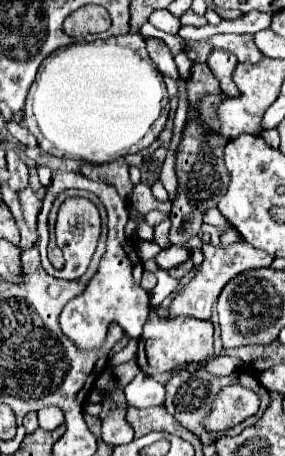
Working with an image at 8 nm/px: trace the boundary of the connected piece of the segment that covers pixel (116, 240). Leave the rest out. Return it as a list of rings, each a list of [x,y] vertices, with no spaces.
[[[55,173],[53,177],[53,185],[51,189],[47,191],[47,197],[43,201],[43,211],[39,215],[39,249],[41,249],[41,264],[45,271],[56,278],[64,280],[78,279],[85,273],[83,265],[75,269],[73,265],[73,271],[71,269],[65,269],[65,266],[58,270],[55,269],[49,259],[47,259],[47,241],[49,241],[49,229],[47,229],[47,215],[51,211],[53,201],[57,199],[57,195],[65,189],[87,189],[91,193],[95,193],[107,213],[109,213],[109,247],[107,247],[107,253],[105,257],[101,259],[101,265],[99,265],[99,271],[95,273],[95,277],[89,281],[87,289],[83,295],[75,297],[73,301],[69,301],[61,313],[61,329],[63,333],[73,339],[77,343],[79,349],[83,351],[89,351],[89,349],[95,349],[95,347],[101,347],[101,343],[105,341],[105,335],[107,335],[107,327],[111,321],[119,323],[123,327],[123,331],[131,337],[131,339],[139,339],[141,331],[143,331],[143,325],[149,317],[149,293],[145,293],[139,285],[141,281],[141,275],[143,275],[143,263],[139,261],[137,257],[137,251],[133,247],[133,241],[125,235],[125,223],[129,219],[129,203],[127,199],[119,197],[117,189],[111,187],[111,185],[103,185],[103,183],[95,183],[87,177],[83,177],[81,173]]]

